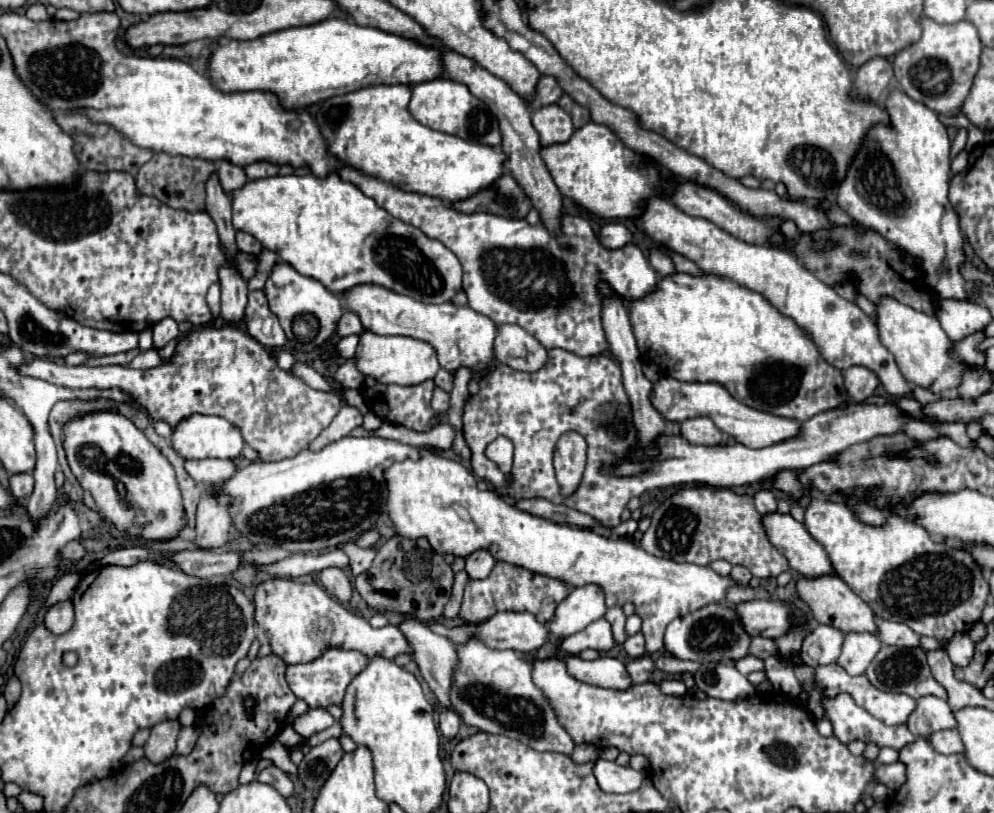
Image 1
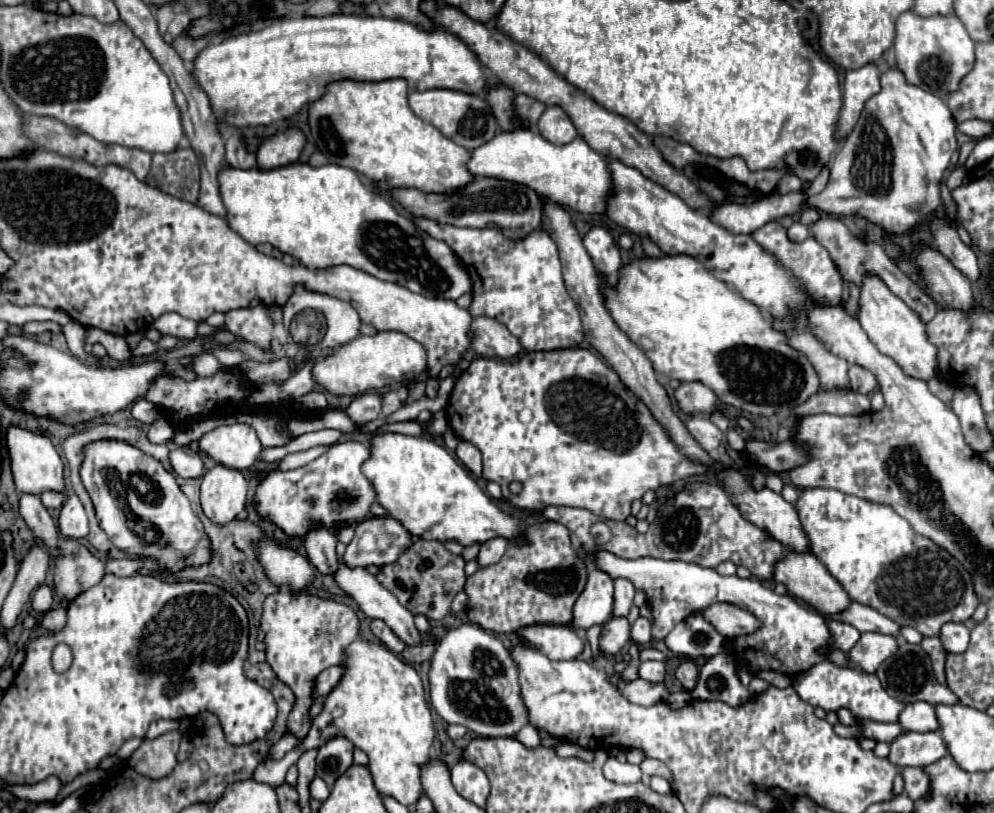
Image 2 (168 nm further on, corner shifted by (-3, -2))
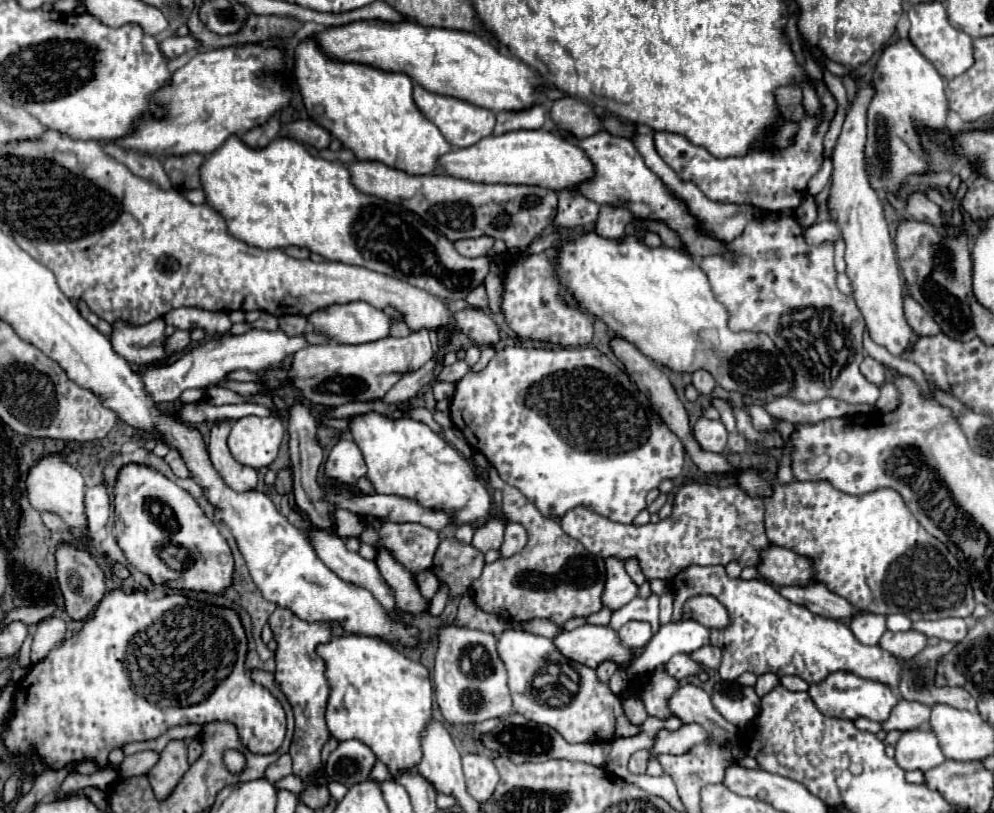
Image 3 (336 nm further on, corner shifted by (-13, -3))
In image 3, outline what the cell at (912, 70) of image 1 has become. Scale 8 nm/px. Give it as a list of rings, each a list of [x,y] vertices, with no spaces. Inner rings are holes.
[[[941,1],[913,5],[909,11],[909,21],[911,21],[909,29],[911,43],[937,67],[939,75],[943,75],[947,81],[965,73],[973,65],[973,39],[963,31],[951,27]]]

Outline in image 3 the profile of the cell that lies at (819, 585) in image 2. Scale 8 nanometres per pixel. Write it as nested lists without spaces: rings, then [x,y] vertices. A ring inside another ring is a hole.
[[[769,545],[761,551],[757,571],[763,575],[763,579],[777,587],[805,585],[813,581],[813,563],[779,545]]]

